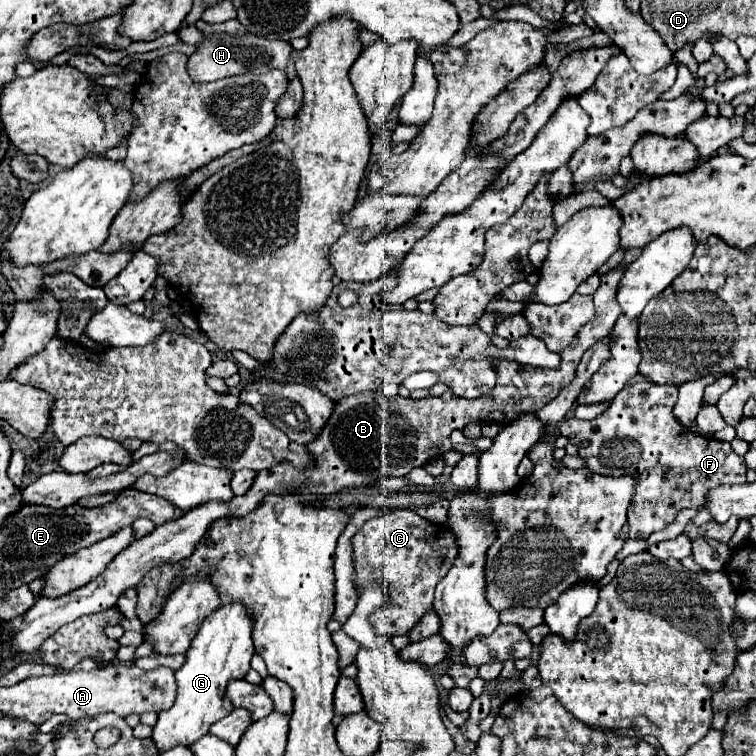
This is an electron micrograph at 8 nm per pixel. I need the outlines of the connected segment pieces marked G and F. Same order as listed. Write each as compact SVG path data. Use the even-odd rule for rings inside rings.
M229 603L213 611L201 625L197 637L191 641L185 665L175 673L177 679L177 701L169 711L159 713L159 721L153 727L153 743L159 751L173 749L177 745L191 747L195 741L205 737L211 725L233 711L231 701L225 697L229 681L243 679L249 671L253 657L253 619L245 605Z
M641 381L617 393L605 409L605 415L593 421L565 419L559 425L561 435L579 447L577 455L585 461L587 469L597 475L635 477L637 489L627 513L631 539L647 539L651 533L667 527L675 519L675 513L685 507L701 509L701 501L705 501L703 495L713 487L747 481L743 457L739 457L729 443L697 435L683 427L673 417L675 401L675 385Z

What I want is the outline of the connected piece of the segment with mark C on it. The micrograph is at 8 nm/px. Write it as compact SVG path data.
M391 511L365 521L351 539L353 545L353 585L357 595L365 587L381 585L389 597L387 605L377 609L369 621L377 635L405 635L413 625L433 609L433 589L445 577L457 559L457 539L447 525L421 519L415 511Z

